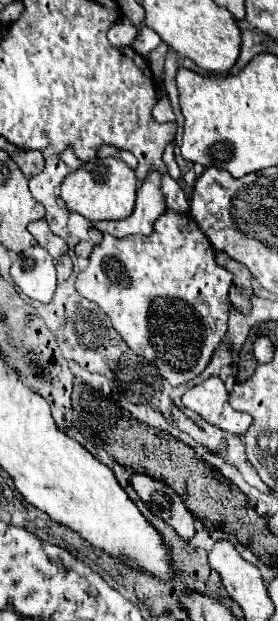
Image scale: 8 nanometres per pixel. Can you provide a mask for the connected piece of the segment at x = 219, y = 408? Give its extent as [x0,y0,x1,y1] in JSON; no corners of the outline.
[182,377,252,435]

